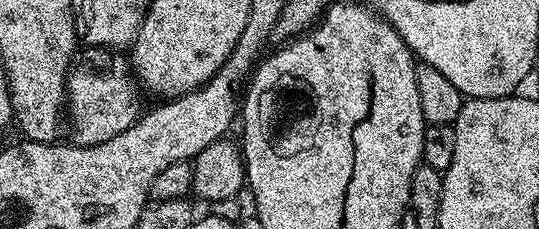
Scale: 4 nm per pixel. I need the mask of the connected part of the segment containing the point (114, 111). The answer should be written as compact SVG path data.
M83 46L71 59L71 71L67 74L65 112L68 117L71 115L70 139L78 147L97 146L101 142L109 142L109 138L117 138L117 134L125 134L125 130L129 130L129 126L133 126L141 115L140 89L129 71L128 61L119 56L122 55Z

